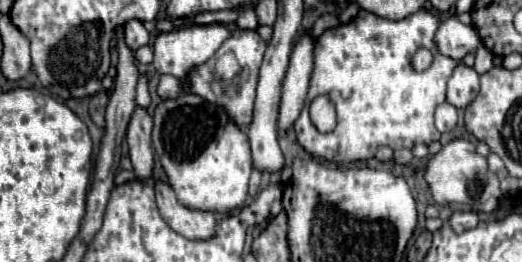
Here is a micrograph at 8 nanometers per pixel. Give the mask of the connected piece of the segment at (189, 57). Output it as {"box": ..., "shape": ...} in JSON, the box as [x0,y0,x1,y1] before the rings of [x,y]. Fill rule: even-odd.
{"box":[153,24,229,80],"shape":[[[191,24],[191,26],[181,26],[173,32],[161,32],[153,44],[153,66],[159,74],[171,74],[183,80],[193,66],[207,62],[227,38],[229,32],[223,24],[209,24],[209,26]]]}

